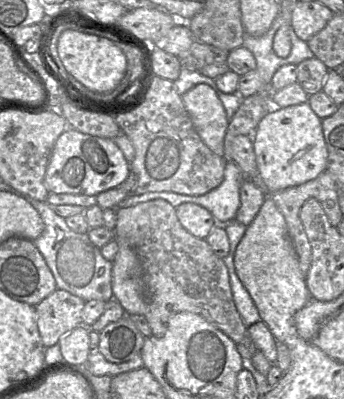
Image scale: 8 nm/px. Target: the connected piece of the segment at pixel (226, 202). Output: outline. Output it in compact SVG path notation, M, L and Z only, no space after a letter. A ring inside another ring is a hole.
M227 162L221 184L203 195L183 195L174 192L147 192L141 195L130 194L117 209L133 207L146 201L163 199L173 207L182 203L195 203L207 209L217 225L225 225L233 220L240 206L240 186L248 179L236 163Z

